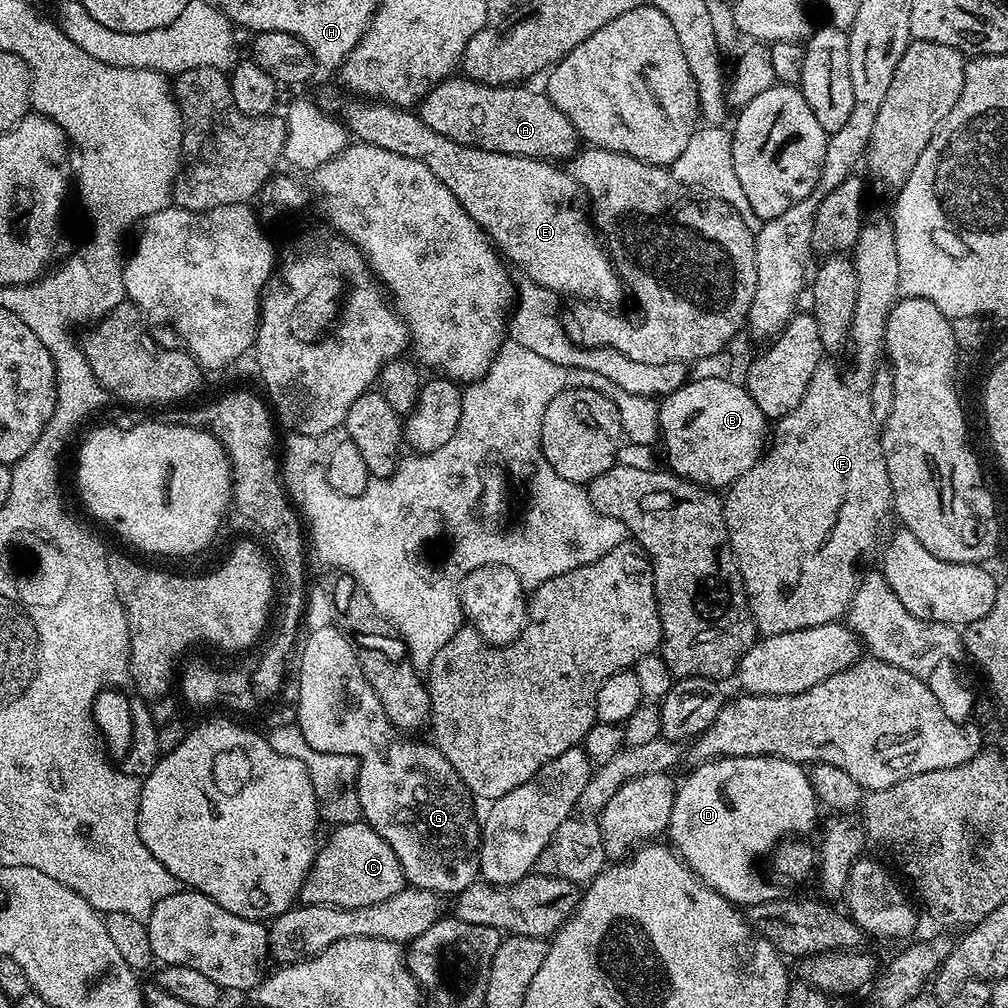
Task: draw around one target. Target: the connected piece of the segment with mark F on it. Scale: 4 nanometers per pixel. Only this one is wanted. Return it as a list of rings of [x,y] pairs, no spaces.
[[[880,212],[867,213],[866,219],[861,223],[860,233],[856,239],[854,255],[851,262],[856,267],[856,281],[858,282],[858,298],[854,302],[854,318],[852,319],[852,331],[850,333],[851,343],[856,343],[856,353],[852,356],[852,361],[845,368],[839,368],[836,364],[821,363],[818,370],[814,370],[814,378],[810,378],[810,386],[806,386],[806,394],[790,414],[786,414],[782,419],[775,421],[774,435],[770,443],[765,447],[763,456],[742,478],[735,480],[727,489],[723,497],[724,521],[728,531],[728,541],[732,547],[732,552],[736,556],[736,565],[740,567],[742,582],[744,583],[744,593],[748,599],[748,605],[752,611],[752,617],[756,623],[756,631],[761,637],[781,636],[790,634],[794,630],[806,630],[814,626],[831,624],[839,621],[845,615],[852,601],[852,595],[856,593],[858,583],[858,571],[856,567],[860,564],[860,556],[864,556],[876,544],[876,531],[884,524],[887,516],[893,515],[892,506],[892,487],[890,486],[890,474],[886,470],[886,458],[880,445],[878,435],[878,425],[872,421],[872,411],[870,410],[870,386],[876,373],[878,365],[882,360],[882,345],[886,334],[886,322],[888,315],[897,299],[900,296],[900,271],[898,270],[898,246],[894,238],[891,219],[887,215],[883,216]]]

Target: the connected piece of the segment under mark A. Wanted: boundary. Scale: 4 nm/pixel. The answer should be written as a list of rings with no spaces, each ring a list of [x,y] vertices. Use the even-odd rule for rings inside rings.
[[[469,78],[456,79],[441,80],[418,105],[421,122],[440,136],[472,148],[547,158],[552,162],[571,161],[581,151],[580,131],[543,91],[522,88],[526,86],[492,87]]]

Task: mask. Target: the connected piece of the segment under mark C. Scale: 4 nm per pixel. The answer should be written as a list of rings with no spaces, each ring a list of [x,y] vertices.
[[[369,823],[342,824],[333,832],[336,833],[325,844],[323,841],[322,847],[317,851],[308,877],[300,888],[299,899],[304,904],[331,904],[336,908],[374,906],[375,903],[386,902],[405,888],[403,868],[397,854],[394,854],[386,839],[380,837]]]

